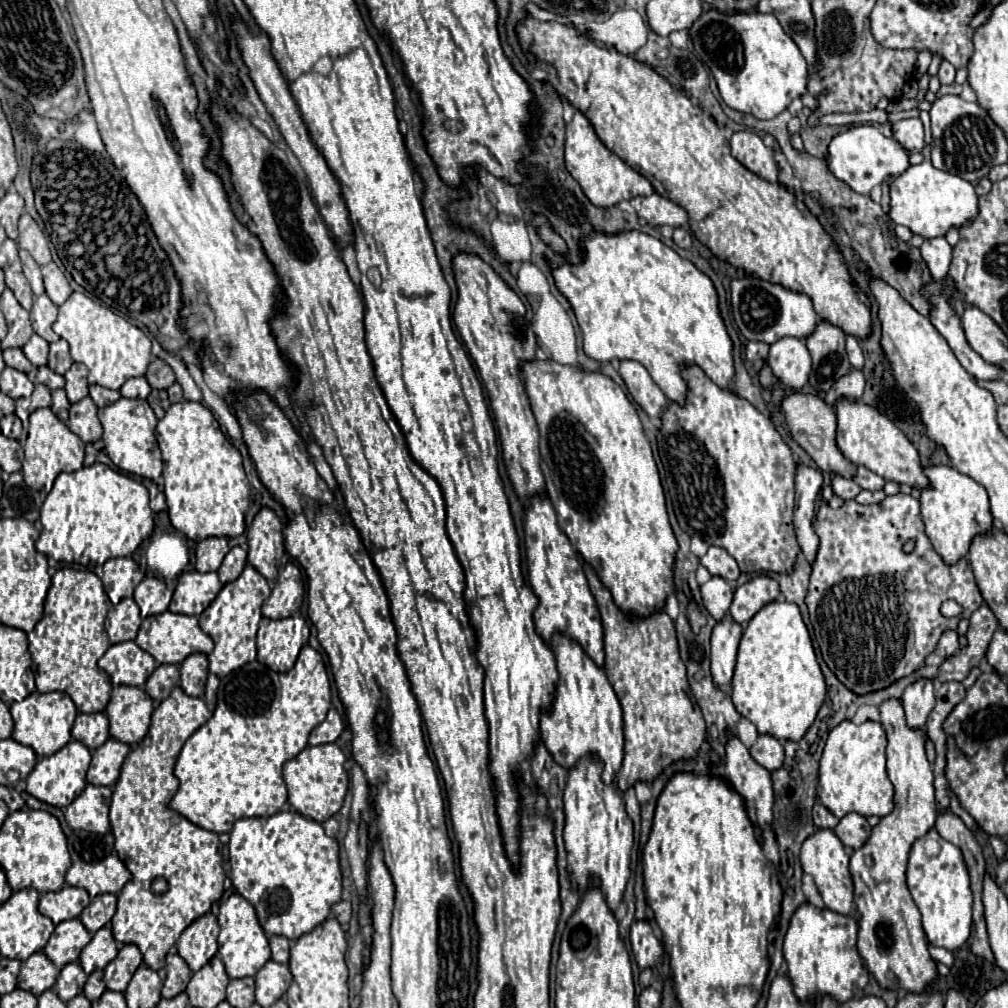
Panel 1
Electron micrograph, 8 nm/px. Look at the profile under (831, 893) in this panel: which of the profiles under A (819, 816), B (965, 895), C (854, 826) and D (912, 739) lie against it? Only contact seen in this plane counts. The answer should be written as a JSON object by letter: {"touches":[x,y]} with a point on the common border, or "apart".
{"A":{"touches":[826,828]},"B":"apart","C":{"touches":[841,841]},"D":{"touches":[853,885]}}

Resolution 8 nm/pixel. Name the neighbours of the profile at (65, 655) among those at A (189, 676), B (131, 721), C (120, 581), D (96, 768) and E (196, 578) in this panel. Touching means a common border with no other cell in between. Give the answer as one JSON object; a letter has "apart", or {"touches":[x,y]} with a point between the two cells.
{"A":"apart","B":{"touches":[109,699]},"C":{"touches":[105,590]},"D":"apart","E":"apart"}

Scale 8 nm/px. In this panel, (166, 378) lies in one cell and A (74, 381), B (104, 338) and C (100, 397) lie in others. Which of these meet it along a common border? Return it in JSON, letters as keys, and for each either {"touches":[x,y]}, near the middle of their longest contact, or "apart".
{"A":"apart","B":{"touches":[148,366]},"C":"apart"}

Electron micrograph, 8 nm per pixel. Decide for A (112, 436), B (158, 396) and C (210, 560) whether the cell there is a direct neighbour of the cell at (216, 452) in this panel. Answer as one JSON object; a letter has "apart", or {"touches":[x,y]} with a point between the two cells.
{"A":{"touches":[159,450]},"B":{"touches":[165,411]},"C":{"touches":[213,536]}}

